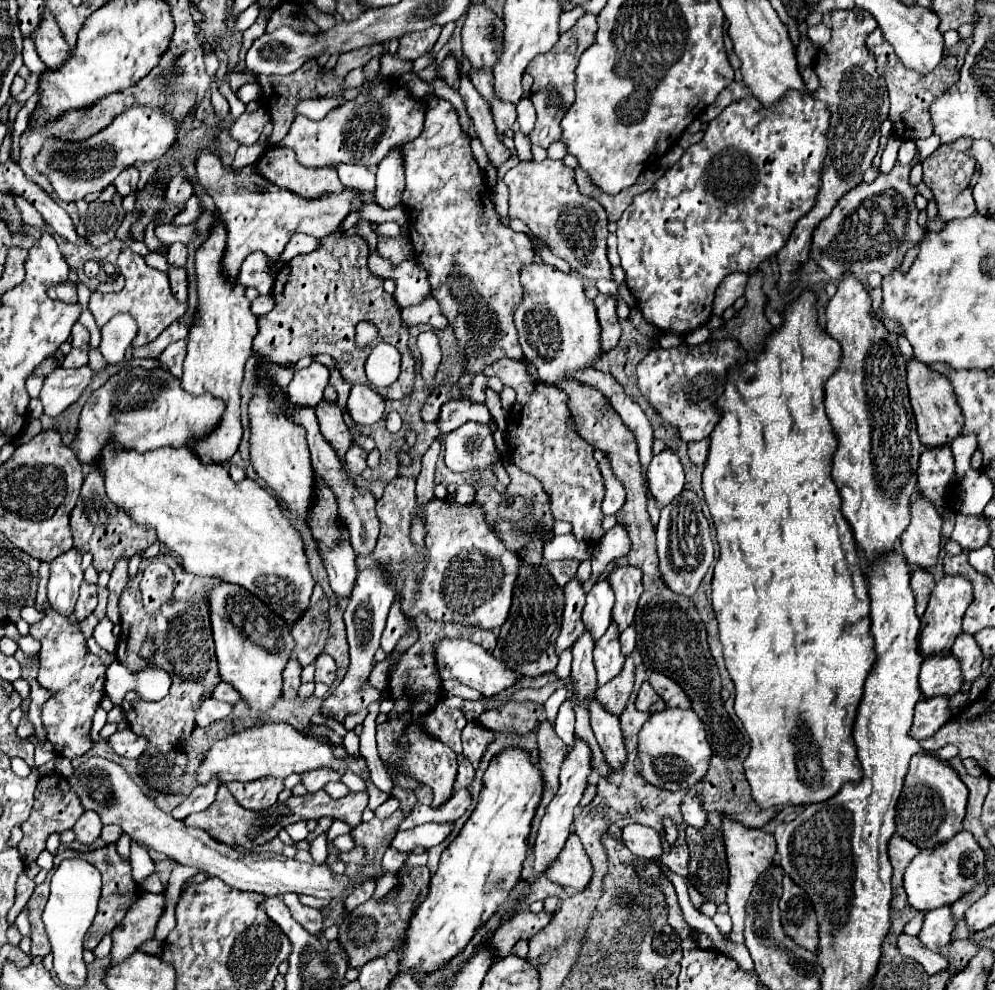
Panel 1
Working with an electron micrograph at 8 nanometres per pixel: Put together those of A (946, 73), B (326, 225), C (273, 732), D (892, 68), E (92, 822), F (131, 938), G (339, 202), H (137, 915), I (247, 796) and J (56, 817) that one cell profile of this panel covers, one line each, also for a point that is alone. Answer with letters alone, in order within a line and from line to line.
A D
B G
C
E
F H
I
J

